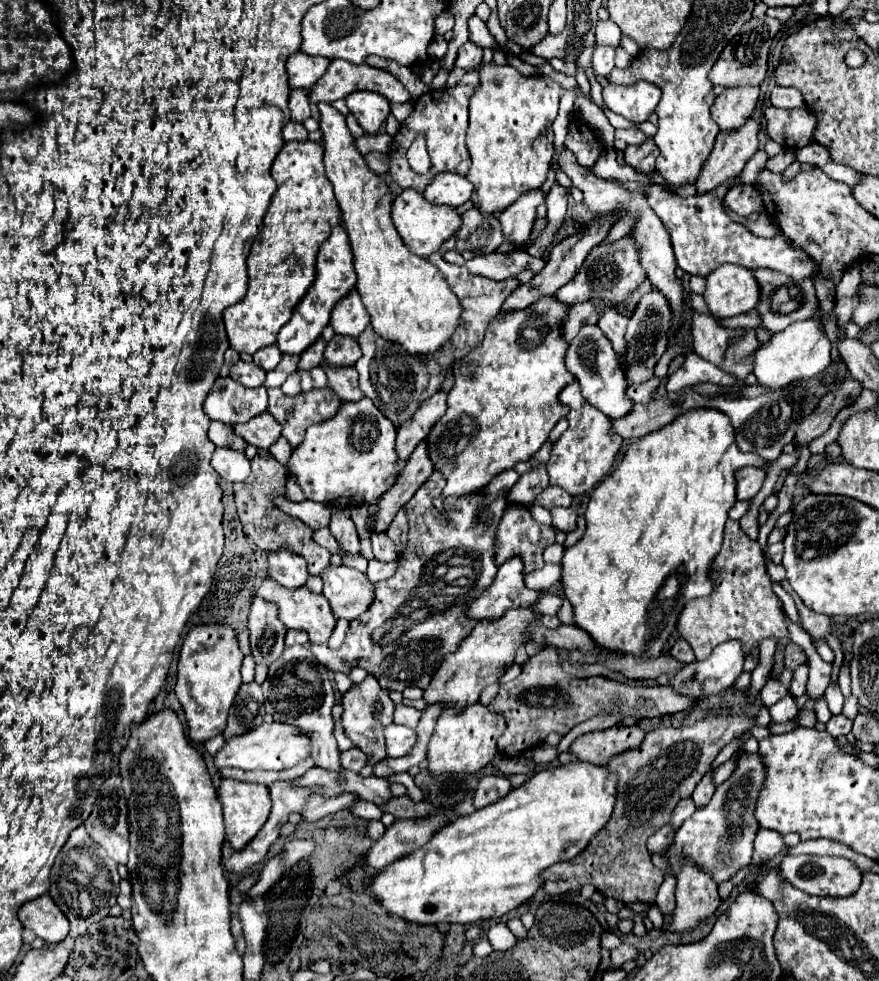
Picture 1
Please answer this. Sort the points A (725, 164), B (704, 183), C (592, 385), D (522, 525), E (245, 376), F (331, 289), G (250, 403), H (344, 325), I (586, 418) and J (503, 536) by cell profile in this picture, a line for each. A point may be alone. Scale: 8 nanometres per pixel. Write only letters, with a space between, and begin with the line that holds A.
A B
C
D J
E
F
G
H
I

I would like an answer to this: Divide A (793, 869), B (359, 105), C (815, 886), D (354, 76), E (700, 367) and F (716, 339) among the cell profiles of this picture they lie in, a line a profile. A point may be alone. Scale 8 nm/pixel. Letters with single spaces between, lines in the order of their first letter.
A C
B
D
E
F

